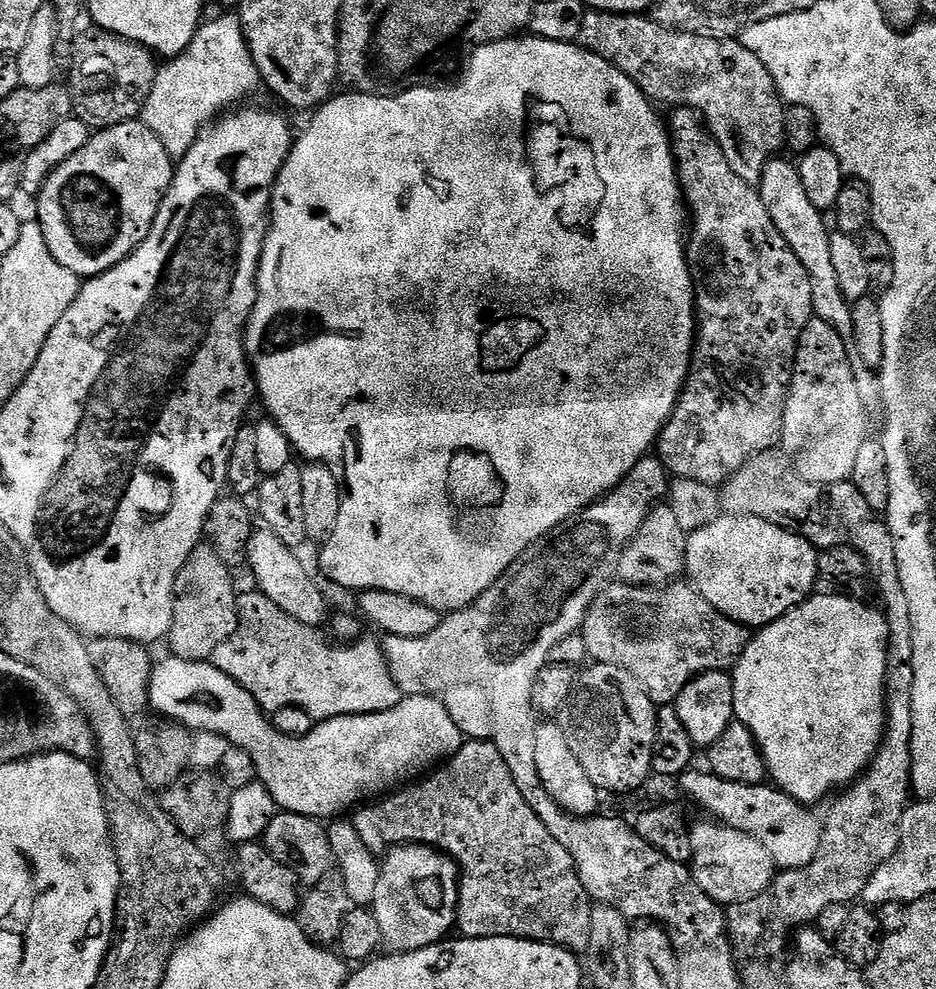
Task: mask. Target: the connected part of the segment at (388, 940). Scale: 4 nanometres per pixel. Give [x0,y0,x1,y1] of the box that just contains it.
[374,844,460,954]

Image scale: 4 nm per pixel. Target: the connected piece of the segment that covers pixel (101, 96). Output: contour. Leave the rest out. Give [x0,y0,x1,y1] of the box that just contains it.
[72,26,157,126]

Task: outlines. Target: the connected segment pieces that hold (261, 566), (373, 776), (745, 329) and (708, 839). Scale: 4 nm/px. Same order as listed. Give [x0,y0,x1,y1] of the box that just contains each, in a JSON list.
[[247,527,330,629],[148,655,462,818],[658,106,814,486],[690,822,778,906]]

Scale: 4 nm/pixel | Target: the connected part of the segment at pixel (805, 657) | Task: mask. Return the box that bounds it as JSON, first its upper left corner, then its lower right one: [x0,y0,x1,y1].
[730,594,888,806]

